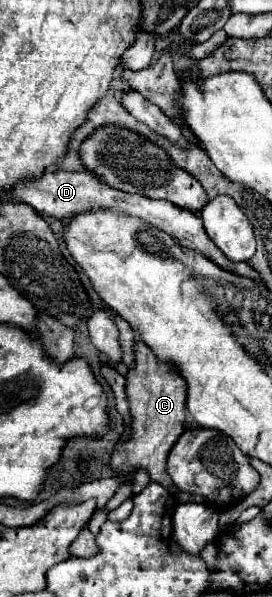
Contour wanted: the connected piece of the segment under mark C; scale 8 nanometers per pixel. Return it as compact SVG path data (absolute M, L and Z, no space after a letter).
M135 338L135 362L129 366L125 378L125 392L133 414L133 432L127 444L115 448L111 466L119 476L127 476L143 466L149 470L153 482L161 482L161 456L167 456L169 448L183 434L187 382L183 382L183 376L175 374L167 362L159 362L159 358L155 358L153 350L141 342L141 338Z

